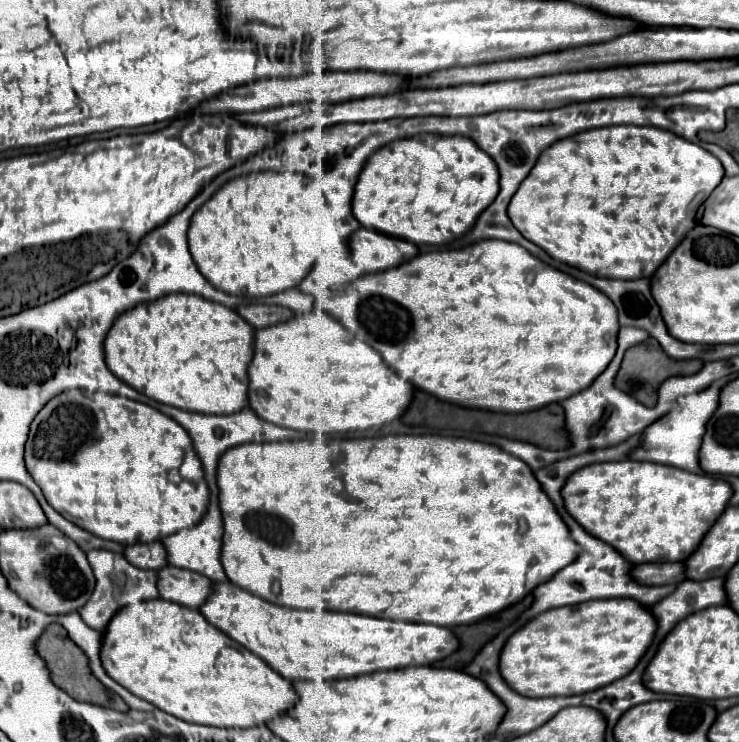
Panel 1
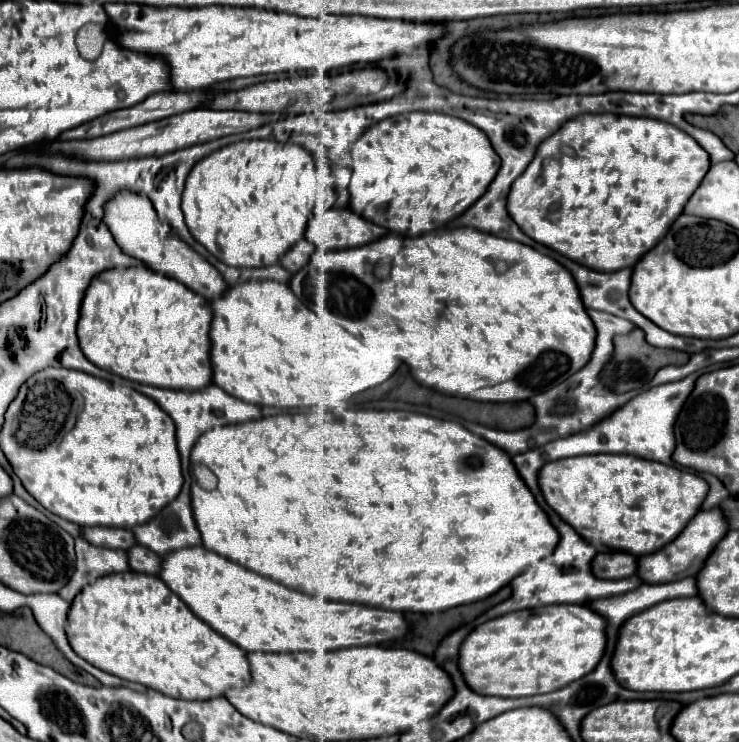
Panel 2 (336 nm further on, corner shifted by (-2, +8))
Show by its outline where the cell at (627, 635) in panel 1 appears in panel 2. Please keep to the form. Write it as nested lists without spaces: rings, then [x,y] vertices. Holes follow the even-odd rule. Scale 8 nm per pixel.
[[[581,604],[521,610],[489,620],[461,644],[459,668],[477,694],[533,696],[559,690],[601,662],[607,648],[607,622]]]

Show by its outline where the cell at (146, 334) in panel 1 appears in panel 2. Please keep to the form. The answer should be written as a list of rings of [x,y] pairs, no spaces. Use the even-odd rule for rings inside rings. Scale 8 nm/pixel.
[[[145,266],[97,274],[81,302],[77,336],[95,366],[131,382],[171,390],[203,390],[211,384],[211,302],[181,282]]]

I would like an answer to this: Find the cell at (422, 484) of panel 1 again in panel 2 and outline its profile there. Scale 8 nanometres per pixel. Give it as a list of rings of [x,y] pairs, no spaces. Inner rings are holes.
[[[317,410],[305,414],[277,414],[243,424],[213,428],[203,434],[191,450],[191,464],[205,464],[219,480],[217,488],[207,492],[197,482],[191,486],[191,504],[195,524],[199,526],[203,546],[235,564],[241,564],[265,578],[303,594],[321,596],[337,602],[357,602],[397,612],[443,612],[461,604],[483,600],[503,586],[511,584],[531,562],[545,558],[555,550],[559,532],[551,526],[543,508],[535,502],[531,490],[519,478],[511,456],[491,442],[469,432],[459,422],[439,420],[403,410]]]

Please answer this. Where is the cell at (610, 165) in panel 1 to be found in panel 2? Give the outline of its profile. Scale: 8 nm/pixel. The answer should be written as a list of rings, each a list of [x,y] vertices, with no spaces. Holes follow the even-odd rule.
[[[581,114],[549,136],[527,168],[523,178],[513,182],[507,198],[507,210],[519,228],[535,242],[573,262],[583,262],[583,266],[599,272],[615,272],[633,268],[647,250],[657,246],[671,222],[683,212],[693,190],[703,182],[711,158],[689,134],[667,122],[617,114]]]

